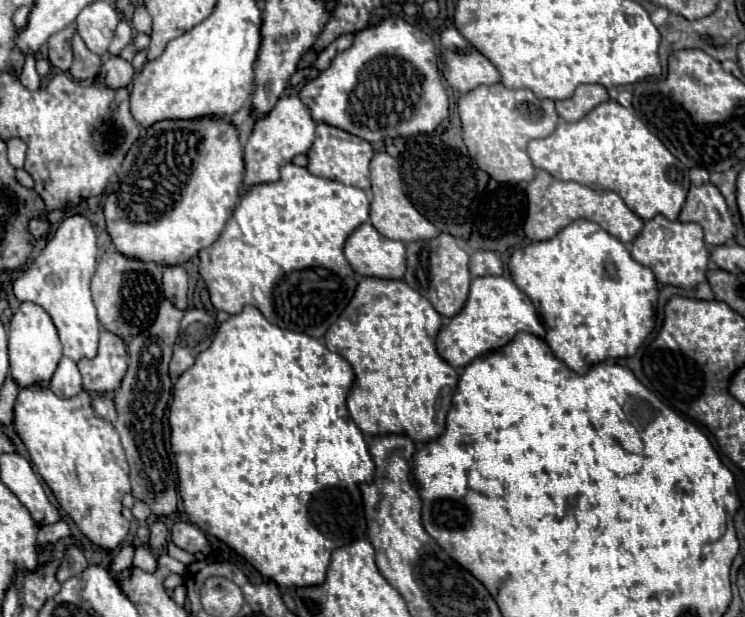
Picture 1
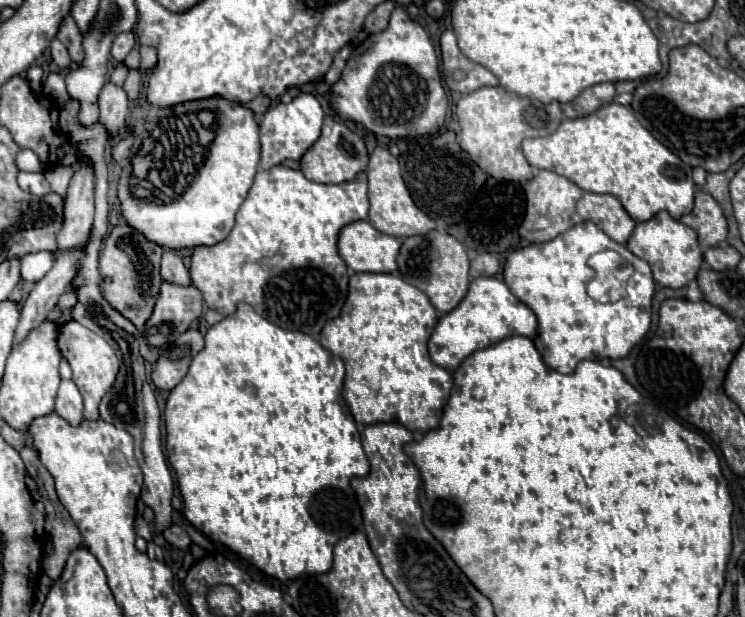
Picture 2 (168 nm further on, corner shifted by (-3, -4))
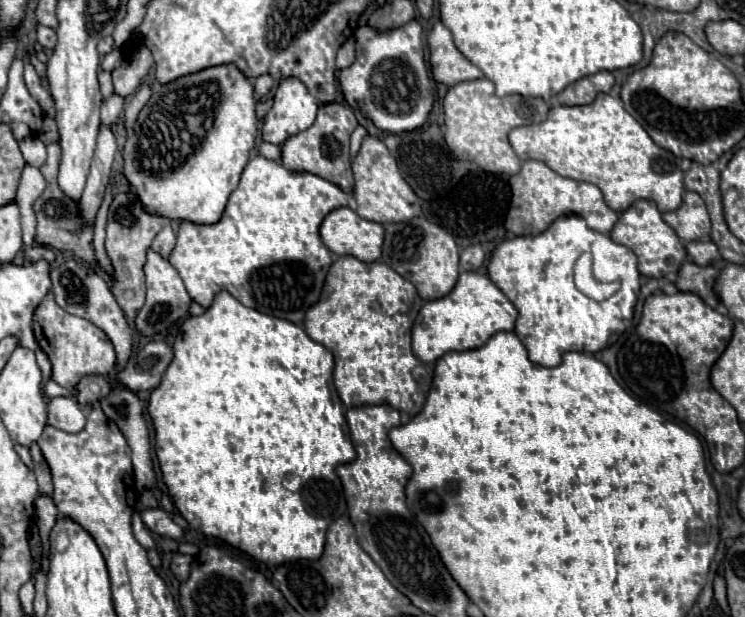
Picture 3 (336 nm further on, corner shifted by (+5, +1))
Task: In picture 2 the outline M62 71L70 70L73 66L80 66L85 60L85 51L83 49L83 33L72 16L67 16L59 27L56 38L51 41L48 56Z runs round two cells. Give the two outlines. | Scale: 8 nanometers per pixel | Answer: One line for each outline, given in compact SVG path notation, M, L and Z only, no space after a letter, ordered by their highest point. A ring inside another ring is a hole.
M69 15L65 18L65 20L63 20L56 37L58 40L61 40L64 45L66 45L73 66L80 66L83 60L85 60L83 33L79 31L79 27L77 27L77 24L75 20L72 19L72 16Z
M57 37L51 41L50 49L48 50L48 56L51 53L49 60L53 62L62 71L70 70L73 67L71 58L69 57L69 51L67 51L66 45L58 40Z

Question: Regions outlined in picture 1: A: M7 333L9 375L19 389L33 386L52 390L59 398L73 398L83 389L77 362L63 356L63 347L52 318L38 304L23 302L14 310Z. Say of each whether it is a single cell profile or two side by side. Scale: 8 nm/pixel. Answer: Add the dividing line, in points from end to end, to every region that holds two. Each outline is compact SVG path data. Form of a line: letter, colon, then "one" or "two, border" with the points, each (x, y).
A: two, border (63, 356), (51, 375), (49, 388)

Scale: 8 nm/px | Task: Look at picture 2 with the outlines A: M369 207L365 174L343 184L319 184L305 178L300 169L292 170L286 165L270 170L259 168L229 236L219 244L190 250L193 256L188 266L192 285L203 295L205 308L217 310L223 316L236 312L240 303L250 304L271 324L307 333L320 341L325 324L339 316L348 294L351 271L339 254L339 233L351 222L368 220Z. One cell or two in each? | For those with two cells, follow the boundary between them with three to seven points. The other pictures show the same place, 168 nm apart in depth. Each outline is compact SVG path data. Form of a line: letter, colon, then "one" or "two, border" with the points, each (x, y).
A: one

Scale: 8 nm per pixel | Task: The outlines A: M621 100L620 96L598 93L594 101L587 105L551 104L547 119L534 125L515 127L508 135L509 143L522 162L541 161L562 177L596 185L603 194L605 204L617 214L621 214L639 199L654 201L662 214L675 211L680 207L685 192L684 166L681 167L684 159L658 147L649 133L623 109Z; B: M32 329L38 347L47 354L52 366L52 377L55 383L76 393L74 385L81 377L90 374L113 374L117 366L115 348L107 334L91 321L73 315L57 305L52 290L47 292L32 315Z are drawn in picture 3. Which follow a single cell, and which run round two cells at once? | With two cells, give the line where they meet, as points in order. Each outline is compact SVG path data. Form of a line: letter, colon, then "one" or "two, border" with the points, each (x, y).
A: one
B: one

